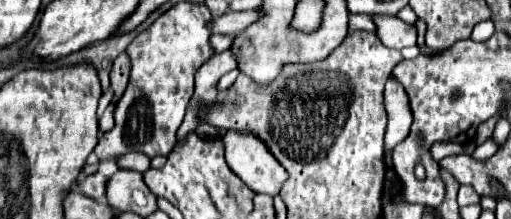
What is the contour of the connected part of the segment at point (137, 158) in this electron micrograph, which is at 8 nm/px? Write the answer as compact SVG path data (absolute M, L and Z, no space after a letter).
M132 151L132 153L127 153L122 161L118 161L118 167L122 167L122 169L134 169L134 171L142 173L142 171L146 171L150 167L150 157L147 157L143 153Z

